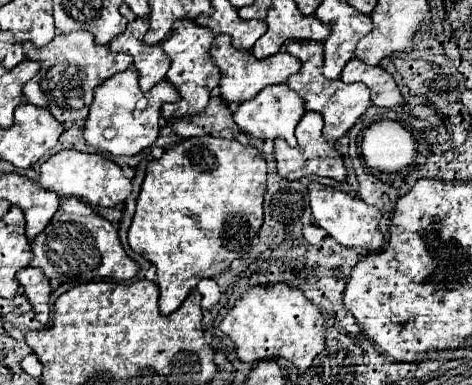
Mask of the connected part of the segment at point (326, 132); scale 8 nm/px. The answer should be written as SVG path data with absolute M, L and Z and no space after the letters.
M287 41L285 49L301 59L301 69L297 73L293 73L287 79L287 85L291 89L295 89L303 101L305 101L305 109L307 111L317 111L323 115L325 119L325 127L323 127L323 137L331 143L337 141L339 137L343 137L353 125L355 121L367 111L367 107L371 105L369 99L369 91L363 83L355 83L355 85L347 85L341 79L325 79L321 75L321 65L323 65L323 43L319 41Z

